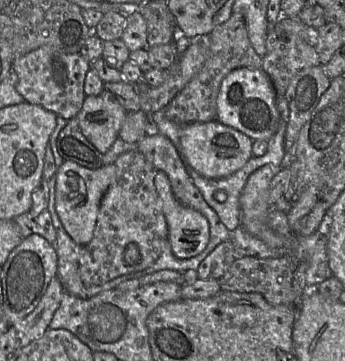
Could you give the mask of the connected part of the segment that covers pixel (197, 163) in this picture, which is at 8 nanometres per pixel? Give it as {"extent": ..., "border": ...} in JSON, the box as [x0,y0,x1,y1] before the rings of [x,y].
{"extent":[179,120,253,179],"border":[[[218,120],[186,124],[181,127],[179,136],[184,163],[209,179],[221,179],[232,175],[252,157],[253,140]]]}

